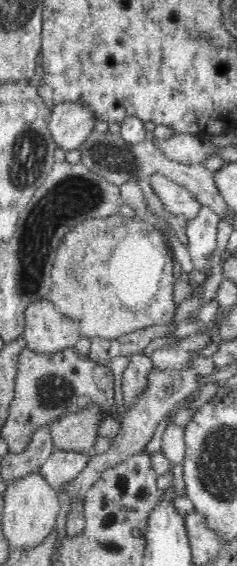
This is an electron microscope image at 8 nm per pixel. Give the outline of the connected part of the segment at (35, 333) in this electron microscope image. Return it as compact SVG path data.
M46 298L32 302L25 319L22 335L34 352L62 352L81 339L79 322L58 311Z

